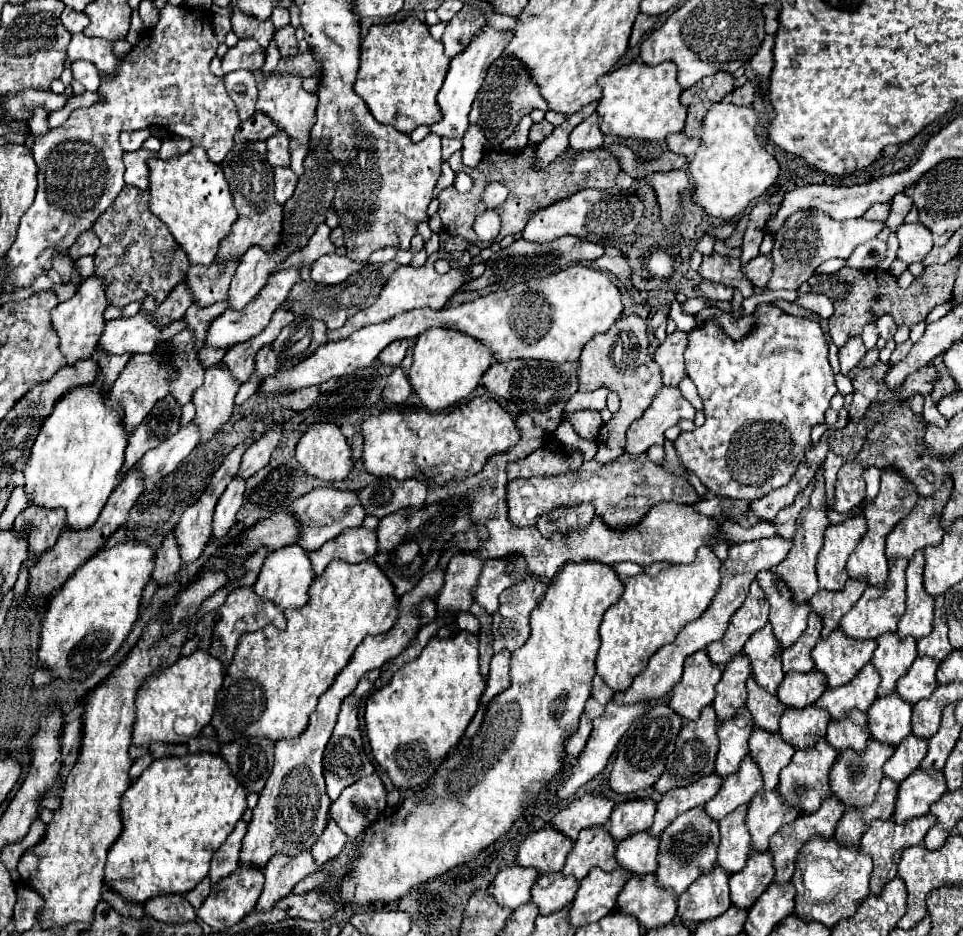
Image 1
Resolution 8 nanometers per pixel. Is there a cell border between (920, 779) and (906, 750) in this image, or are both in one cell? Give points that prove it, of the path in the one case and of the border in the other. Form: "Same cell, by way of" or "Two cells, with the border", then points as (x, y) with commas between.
Two cells, with the border (899, 783), (902, 783), (914, 770), (920, 767)

